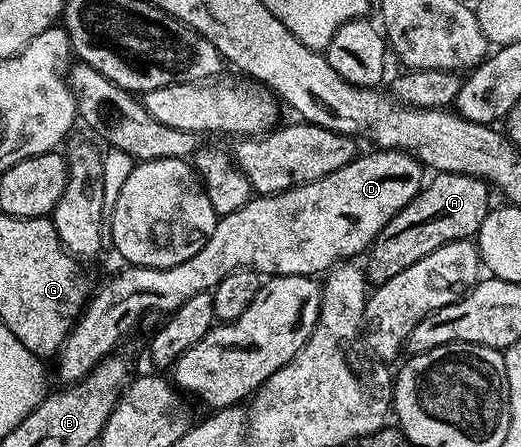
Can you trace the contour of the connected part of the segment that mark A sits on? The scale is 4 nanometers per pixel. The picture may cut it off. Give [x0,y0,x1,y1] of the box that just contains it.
[364,172,492,287]

